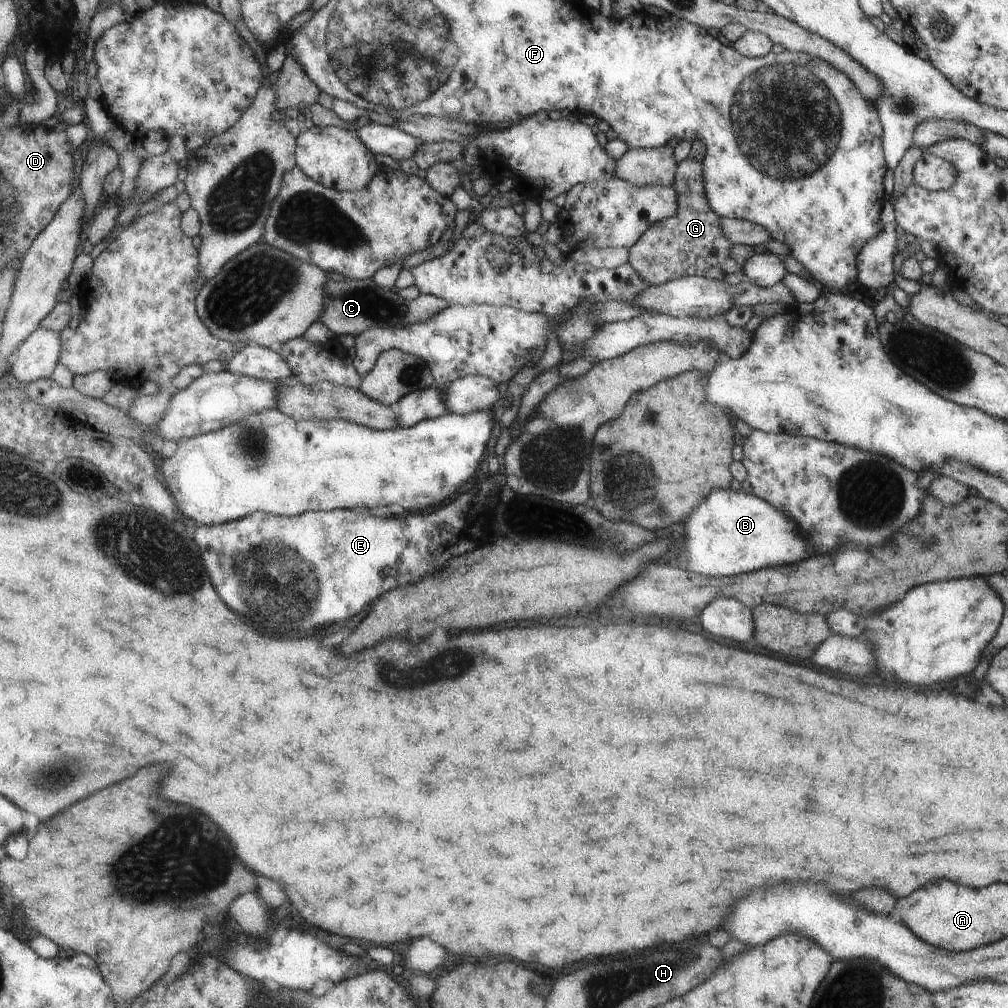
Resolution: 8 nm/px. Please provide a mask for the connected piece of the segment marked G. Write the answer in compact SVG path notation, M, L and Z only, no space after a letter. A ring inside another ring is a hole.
M689 157L681 160L671 186L677 197L676 215L654 223L628 249L628 264L648 286L659 286L689 275L729 285L740 283L744 279L744 266L733 260L731 256L733 243L724 236L717 214L708 206L700 162Z

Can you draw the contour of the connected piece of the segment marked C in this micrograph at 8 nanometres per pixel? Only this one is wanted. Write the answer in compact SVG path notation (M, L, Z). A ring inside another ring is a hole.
M372 278L328 280L324 285L323 304L318 321L335 336L352 334L353 337L360 335L365 328L375 326L391 328L391 326L407 326L413 322L425 322L431 316L437 315L437 312L450 307L447 301L432 295L420 294L415 300L403 300L396 296L396 290L379 288Z

